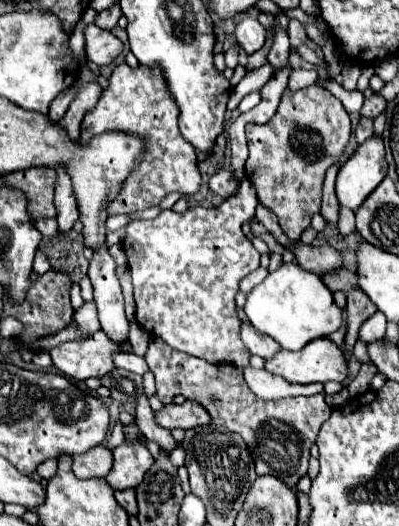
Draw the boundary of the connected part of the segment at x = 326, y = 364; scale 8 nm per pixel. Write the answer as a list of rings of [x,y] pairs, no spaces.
[[[316,338],[312,342],[308,342],[302,350],[298,352],[290,352],[290,350],[280,350],[278,354],[274,354],[272,358],[266,360],[264,366],[268,372],[282,376],[284,380],[292,382],[292,384],[312,384],[312,382],[342,382],[346,378],[348,366],[346,366],[346,358],[342,354],[342,350],[328,338]]]

